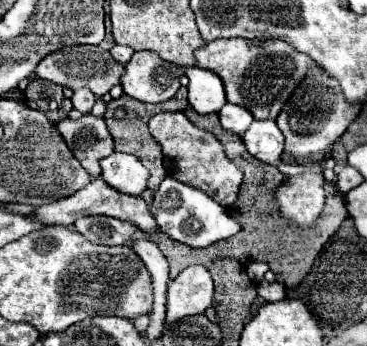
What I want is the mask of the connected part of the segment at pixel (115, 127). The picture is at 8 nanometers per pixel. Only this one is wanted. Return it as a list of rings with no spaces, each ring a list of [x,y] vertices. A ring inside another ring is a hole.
[[[179,87],[177,95],[165,103],[157,103],[157,105],[147,105],[147,103],[141,103],[141,101],[135,101],[135,99],[129,99],[127,95],[121,95],[119,99],[113,99],[109,105],[107,105],[107,111],[105,111],[105,121],[107,121],[107,127],[115,139],[115,151],[121,151],[121,153],[133,153],[147,169],[149,169],[149,181],[147,181],[147,187],[151,191],[157,191],[159,183],[165,179],[167,171],[163,167],[163,151],[161,151],[161,145],[151,137],[149,129],[147,129],[147,121],[149,117],[161,113],[161,111],[181,111],[185,109],[189,103],[187,103],[187,87]],[[117,109],[125,109],[125,117],[123,119],[117,119],[115,117],[115,111]]]

